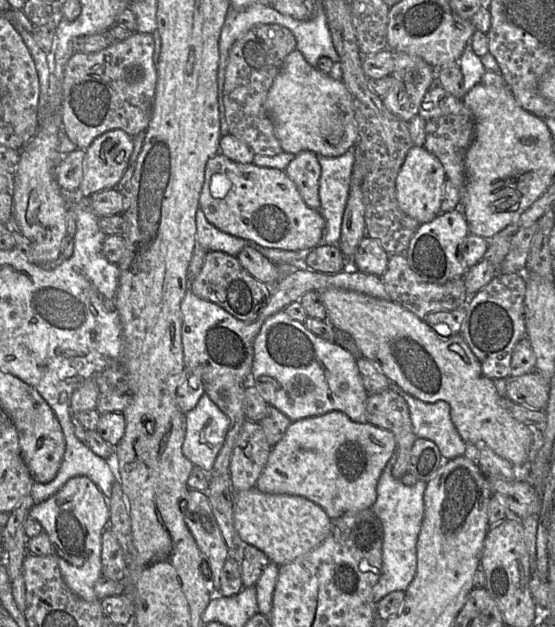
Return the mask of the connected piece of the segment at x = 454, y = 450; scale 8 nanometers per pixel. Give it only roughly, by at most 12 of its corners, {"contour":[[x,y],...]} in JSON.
{"contour":[[394,382],[417,438],[433,441],[445,460],[471,452],[447,402],[426,403]]}

